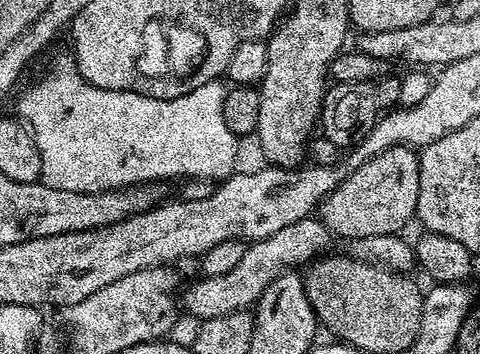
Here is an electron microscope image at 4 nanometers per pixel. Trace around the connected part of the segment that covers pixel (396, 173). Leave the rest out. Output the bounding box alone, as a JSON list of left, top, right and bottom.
[319,144,419,242]

